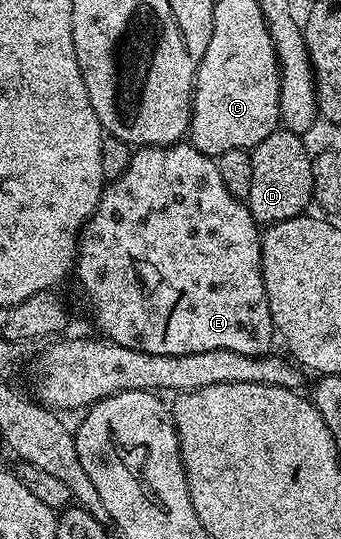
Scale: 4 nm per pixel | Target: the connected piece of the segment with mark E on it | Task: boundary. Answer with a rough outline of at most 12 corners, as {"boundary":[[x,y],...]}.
{"boundary":[[184,140],[78,235],[99,333],[273,349],[261,227]]}

